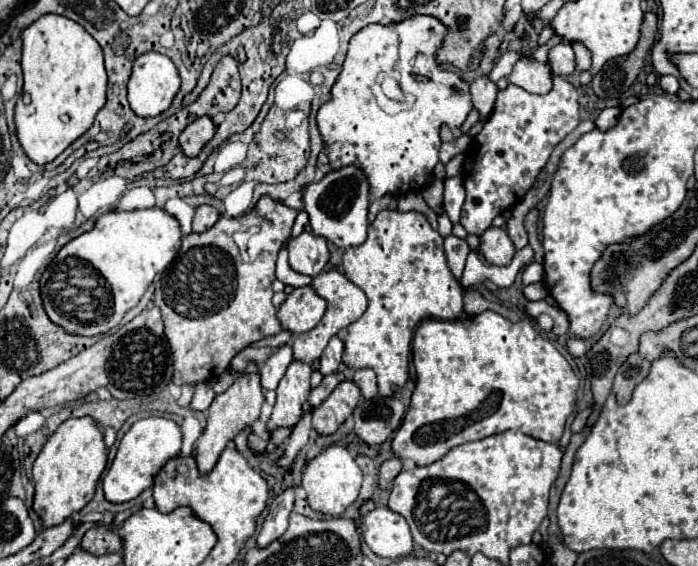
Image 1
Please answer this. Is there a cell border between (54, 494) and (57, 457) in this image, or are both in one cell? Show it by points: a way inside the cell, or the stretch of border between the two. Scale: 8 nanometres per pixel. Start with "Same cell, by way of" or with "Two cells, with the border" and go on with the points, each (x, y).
Same cell, by way of (65, 481)

